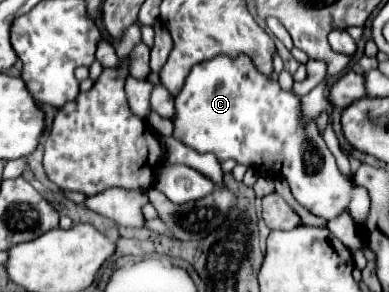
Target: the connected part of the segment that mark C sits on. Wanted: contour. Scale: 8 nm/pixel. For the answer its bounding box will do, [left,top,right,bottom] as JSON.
[174,56,370,226]

